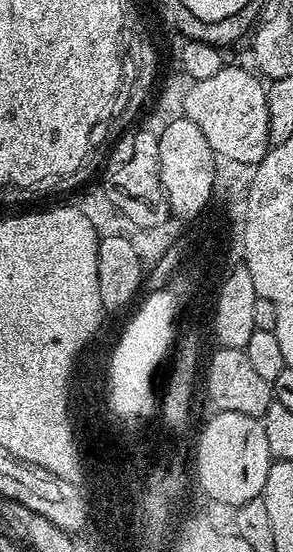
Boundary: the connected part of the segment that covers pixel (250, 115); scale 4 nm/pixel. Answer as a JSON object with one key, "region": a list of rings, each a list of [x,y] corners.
{"region":[[[228,63],[216,75],[192,81],[186,92],[183,116],[196,124],[202,135],[206,135],[206,143],[210,143],[213,153],[256,166],[270,148],[268,90],[265,82],[252,73]]]}

